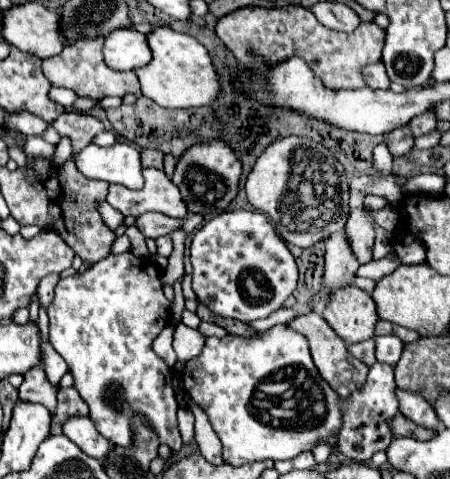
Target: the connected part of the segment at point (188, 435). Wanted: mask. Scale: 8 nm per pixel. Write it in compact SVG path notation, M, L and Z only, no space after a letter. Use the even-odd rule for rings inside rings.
M178 409L178 427L182 433L184 443L190 443L194 439L194 415L188 409Z

